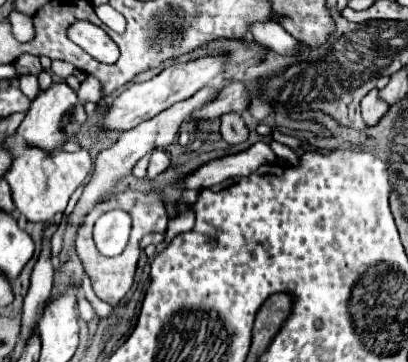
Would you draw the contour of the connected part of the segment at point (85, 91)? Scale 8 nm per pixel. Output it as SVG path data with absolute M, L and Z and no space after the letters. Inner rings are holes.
M88 75L88 77L86 77L84 81L82 81L80 89L78 89L78 97L80 97L80 101L82 101L82 103L86 103L86 101L92 101L92 103L98 103L98 101L100 101L100 97L102 97L102 89L100 89L100 81L98 81L96 77Z

